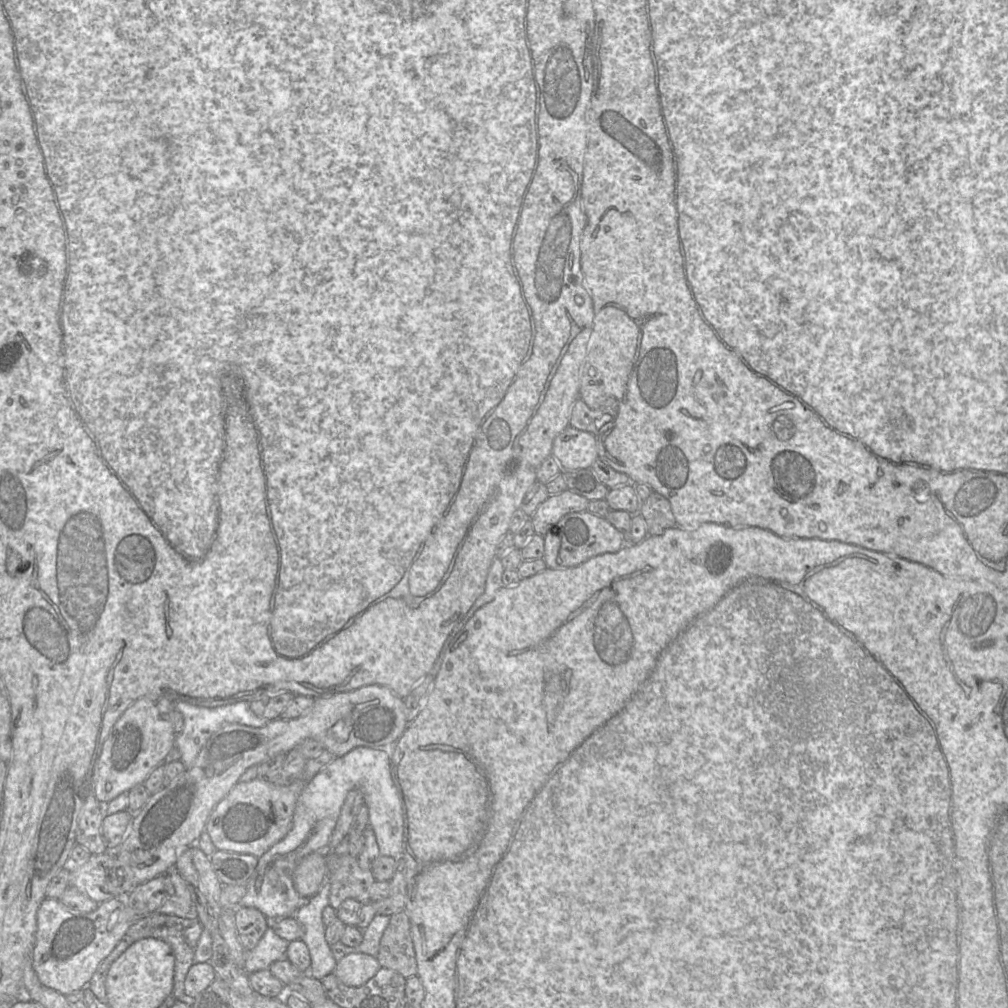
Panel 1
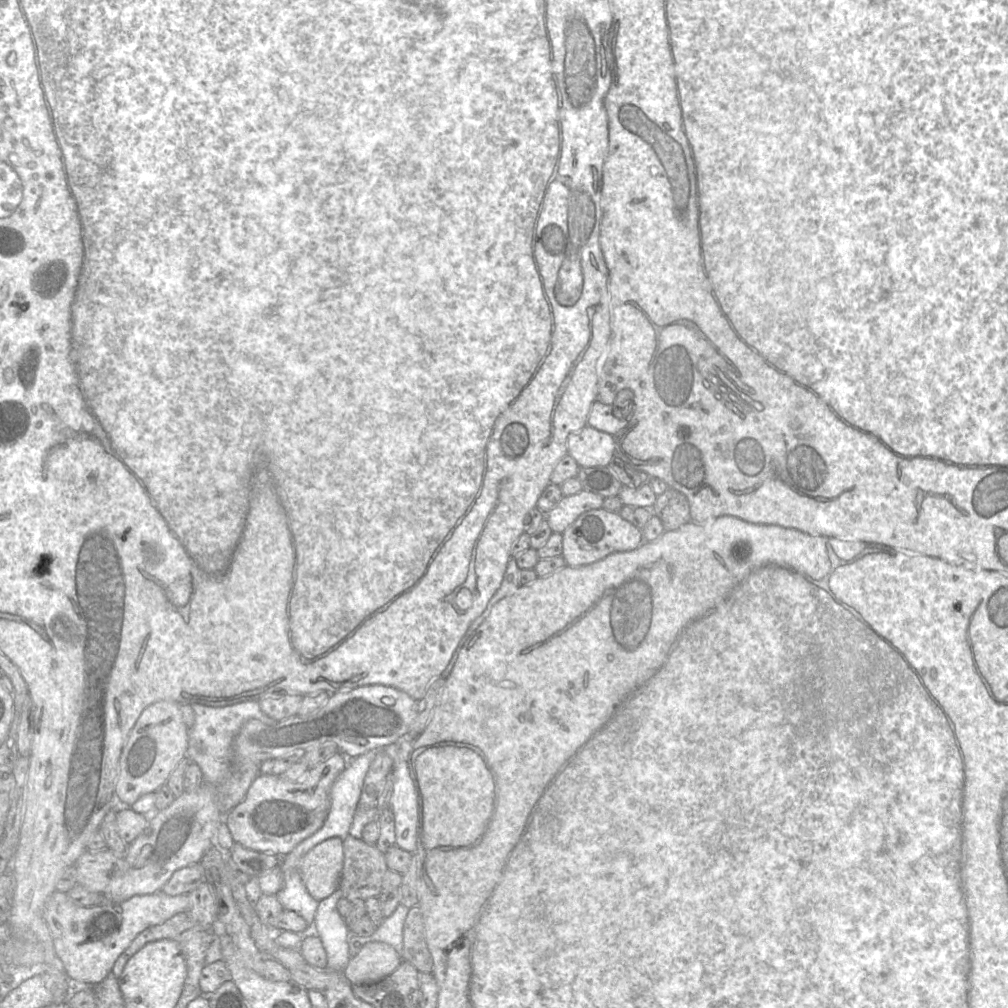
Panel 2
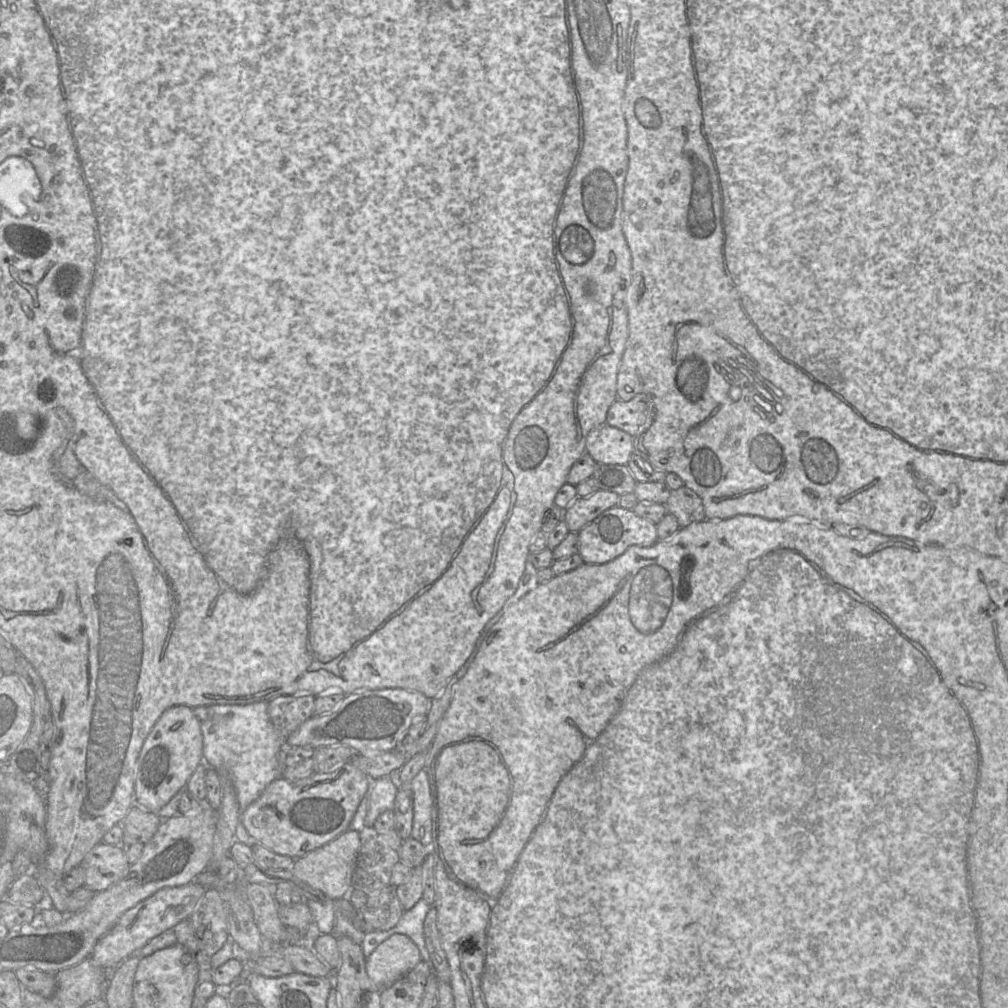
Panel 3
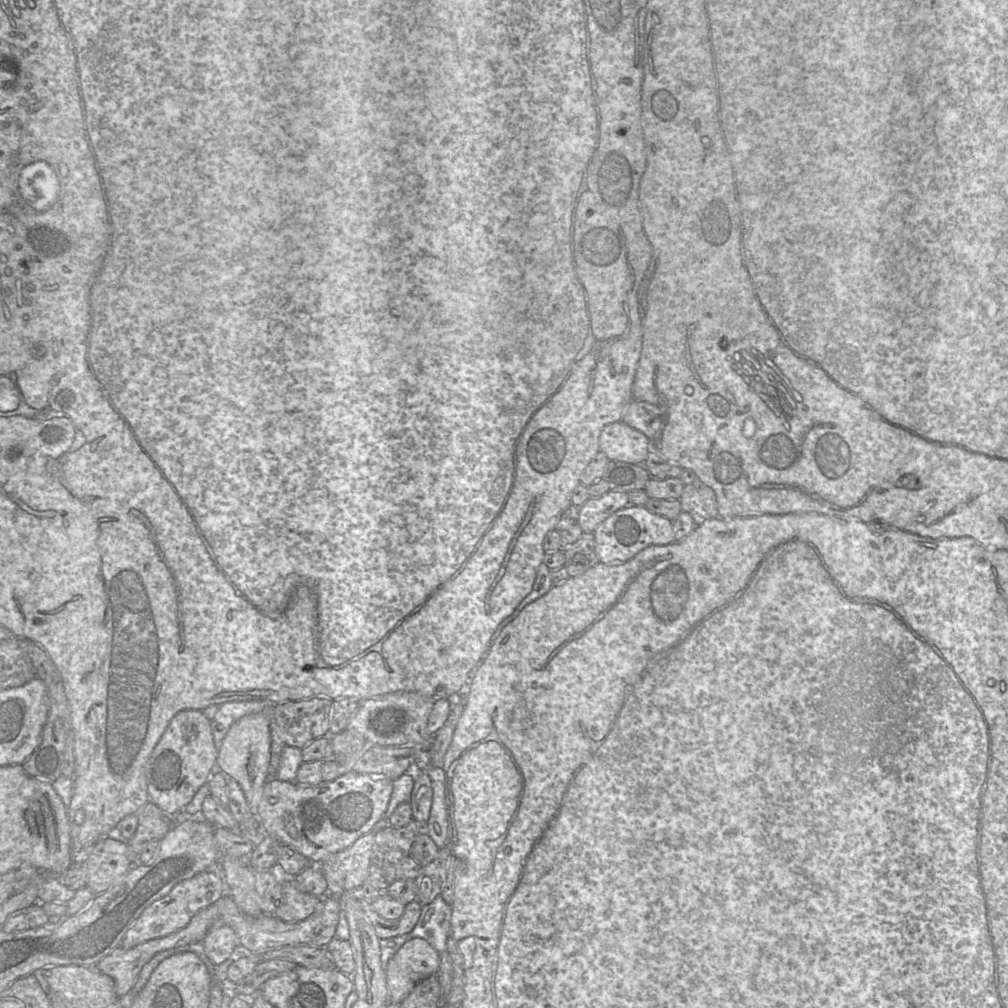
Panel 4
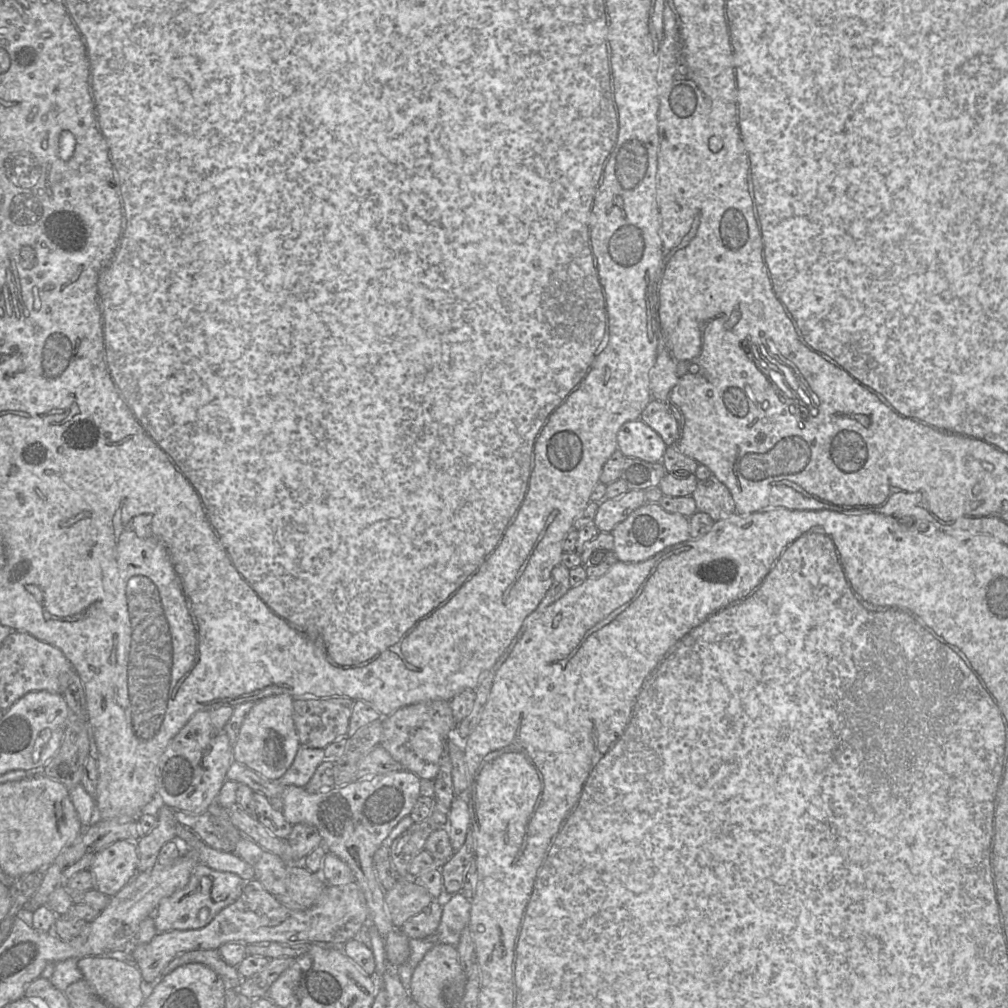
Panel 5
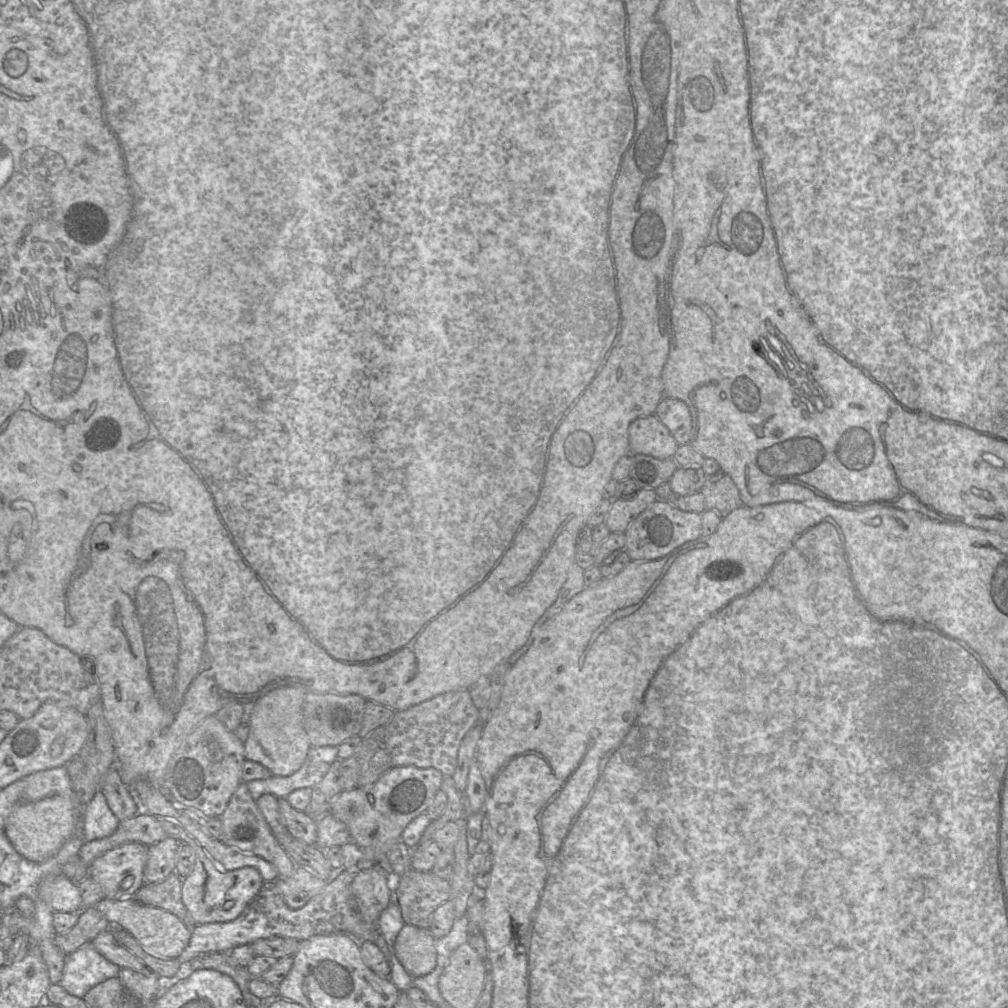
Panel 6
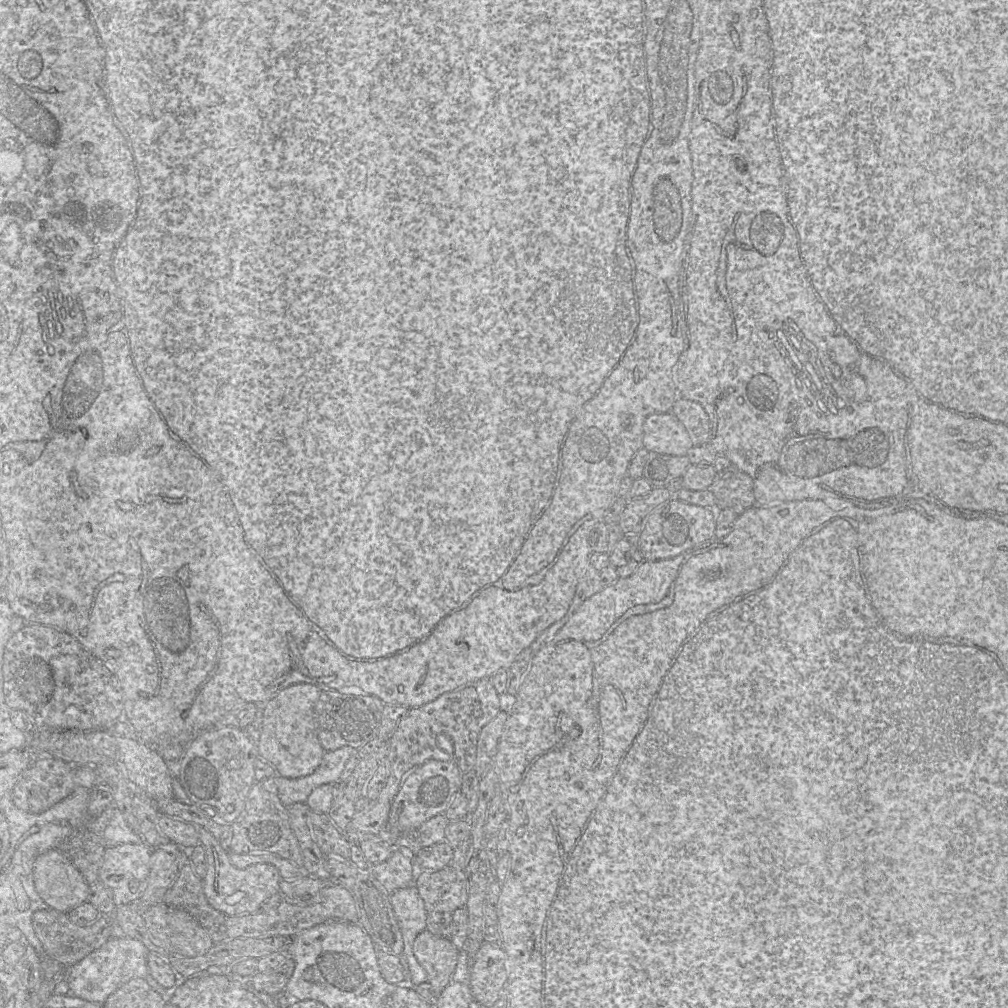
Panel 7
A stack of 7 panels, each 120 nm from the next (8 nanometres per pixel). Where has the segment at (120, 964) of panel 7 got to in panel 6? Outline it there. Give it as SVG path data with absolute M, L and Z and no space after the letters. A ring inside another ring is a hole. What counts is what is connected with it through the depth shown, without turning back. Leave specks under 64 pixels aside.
M88 944L65 955L63 975L59 985L70 995L83 998L94 986L116 978L120 969Z

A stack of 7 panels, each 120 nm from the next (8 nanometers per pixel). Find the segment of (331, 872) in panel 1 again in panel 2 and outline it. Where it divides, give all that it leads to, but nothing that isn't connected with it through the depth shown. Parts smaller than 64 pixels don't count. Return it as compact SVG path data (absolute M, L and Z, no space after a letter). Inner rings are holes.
M347 835L343 839L344 863L338 890L352 903L379 896L388 867L385 854L375 844Z

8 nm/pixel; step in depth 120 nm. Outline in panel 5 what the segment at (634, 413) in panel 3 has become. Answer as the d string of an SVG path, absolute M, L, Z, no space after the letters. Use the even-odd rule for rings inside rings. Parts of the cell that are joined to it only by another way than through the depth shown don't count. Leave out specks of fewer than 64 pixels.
M652 399L642 411L640 420L657 432L667 447L675 444L680 437L680 415L664 402Z

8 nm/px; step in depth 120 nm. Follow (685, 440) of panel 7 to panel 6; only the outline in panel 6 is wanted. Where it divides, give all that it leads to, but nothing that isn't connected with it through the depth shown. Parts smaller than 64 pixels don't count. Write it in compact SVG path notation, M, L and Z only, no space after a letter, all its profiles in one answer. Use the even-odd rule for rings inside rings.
M653 414L632 421L628 428L629 452L657 459L673 458L679 444L669 429Z

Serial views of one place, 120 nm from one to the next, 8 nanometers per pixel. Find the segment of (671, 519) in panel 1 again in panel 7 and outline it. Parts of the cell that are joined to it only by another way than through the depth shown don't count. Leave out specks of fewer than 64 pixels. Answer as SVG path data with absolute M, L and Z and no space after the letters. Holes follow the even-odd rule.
M736 467L718 473L709 490L716 498L716 509L731 509L741 514L756 504L753 479Z

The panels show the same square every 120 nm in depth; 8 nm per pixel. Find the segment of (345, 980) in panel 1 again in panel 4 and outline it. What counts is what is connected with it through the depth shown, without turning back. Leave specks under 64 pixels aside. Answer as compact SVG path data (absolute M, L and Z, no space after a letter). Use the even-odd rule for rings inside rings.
M424 939L406 941L388 960L385 968L391 999L400 1004L423 979L436 975L440 954Z

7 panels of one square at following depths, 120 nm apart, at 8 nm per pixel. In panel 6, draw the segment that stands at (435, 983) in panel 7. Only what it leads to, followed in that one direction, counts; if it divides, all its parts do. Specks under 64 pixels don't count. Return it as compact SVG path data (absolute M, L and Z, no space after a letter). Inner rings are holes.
M405 925L396 937L394 955L410 976L423 977L436 968L435 943L426 930Z

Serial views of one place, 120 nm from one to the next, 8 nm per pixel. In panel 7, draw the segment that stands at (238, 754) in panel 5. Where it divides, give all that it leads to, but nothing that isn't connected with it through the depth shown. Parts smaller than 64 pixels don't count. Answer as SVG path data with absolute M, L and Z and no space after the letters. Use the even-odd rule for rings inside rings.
M293 684L282 689L264 705L260 705L262 725L260 738L256 743L258 757L275 768L276 776L299 778L312 774L327 752L319 742L314 717L315 704L321 691L313 684Z

